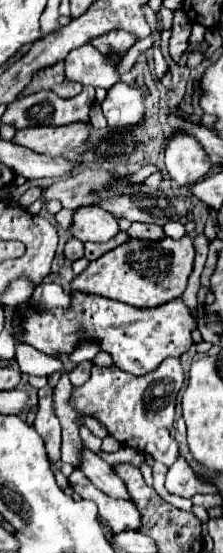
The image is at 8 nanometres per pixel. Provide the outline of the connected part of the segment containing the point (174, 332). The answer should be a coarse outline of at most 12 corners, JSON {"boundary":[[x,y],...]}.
{"boundary":[[66,289],[66,309],[22,307],[22,343],[70,355],[98,341],[146,375],[192,347],[182,299],[138,309]]}

